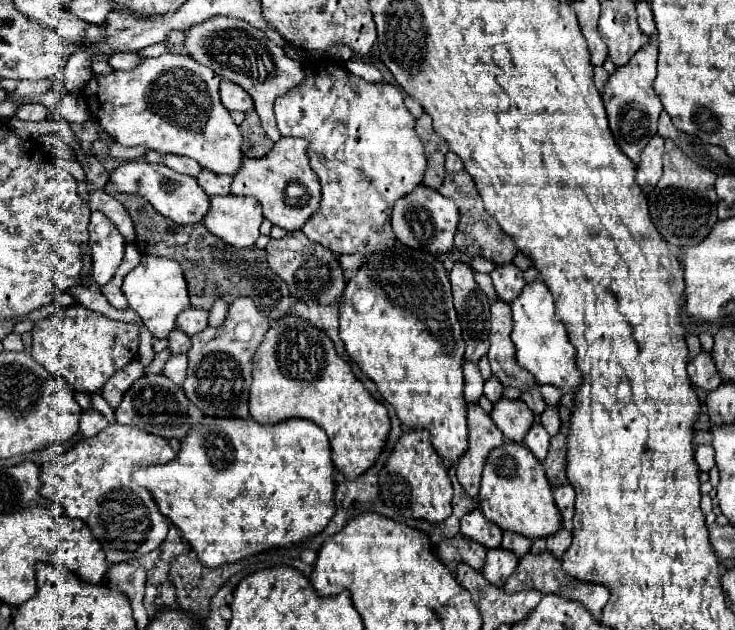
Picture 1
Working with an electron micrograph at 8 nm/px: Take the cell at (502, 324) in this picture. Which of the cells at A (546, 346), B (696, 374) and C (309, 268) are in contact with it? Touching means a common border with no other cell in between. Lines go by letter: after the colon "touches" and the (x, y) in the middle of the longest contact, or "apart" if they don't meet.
A: touches (514, 349)
B: apart
C: apart

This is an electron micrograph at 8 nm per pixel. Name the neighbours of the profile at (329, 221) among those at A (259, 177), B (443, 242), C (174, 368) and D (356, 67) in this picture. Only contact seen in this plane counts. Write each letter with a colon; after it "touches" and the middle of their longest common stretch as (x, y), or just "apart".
A: touches (313, 171)
B: touches (393, 208)
C: apart
D: touches (361, 77)

